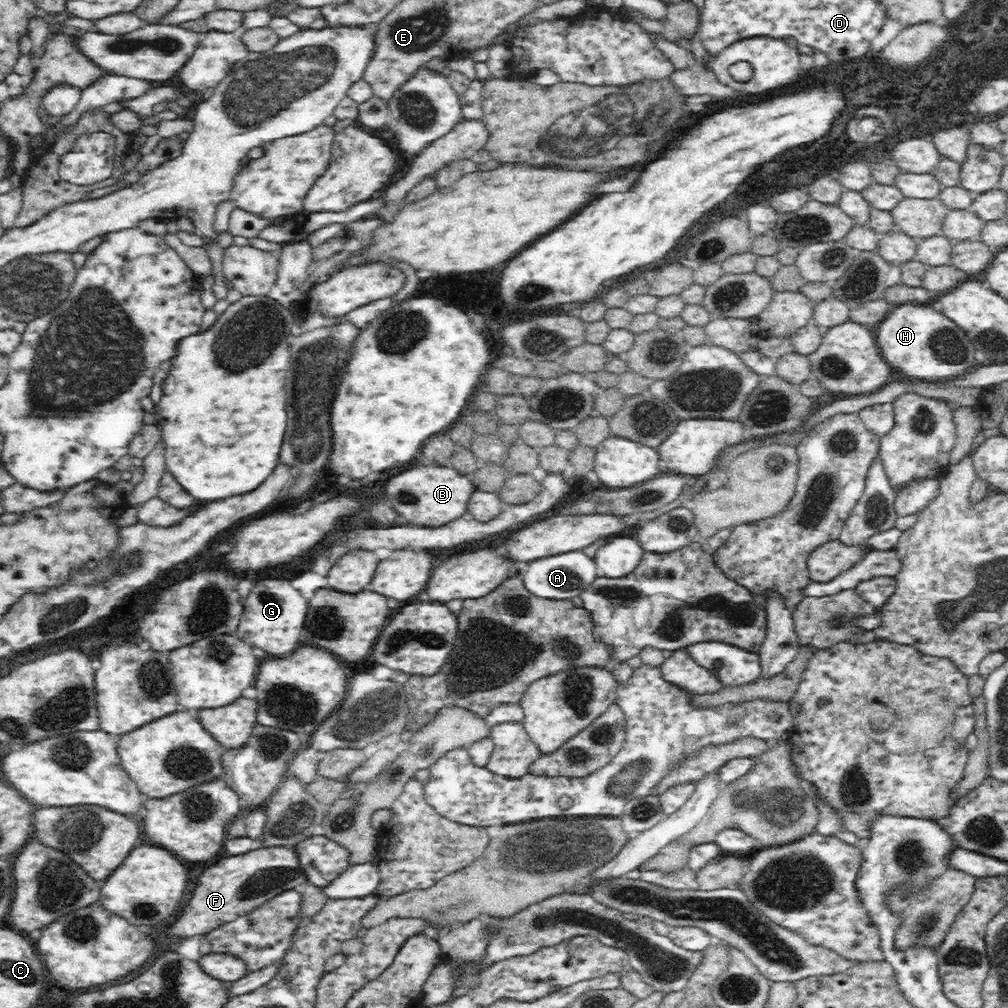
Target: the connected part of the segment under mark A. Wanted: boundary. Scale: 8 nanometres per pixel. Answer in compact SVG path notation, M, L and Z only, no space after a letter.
M568 552L568 554L558 554L539 558L530 561L530 568L524 572L523 583L526 589L538 598L552 601L564 601L581 596L586 590L590 590L592 582L596 580L597 566L594 557L586 555L584 552Z

